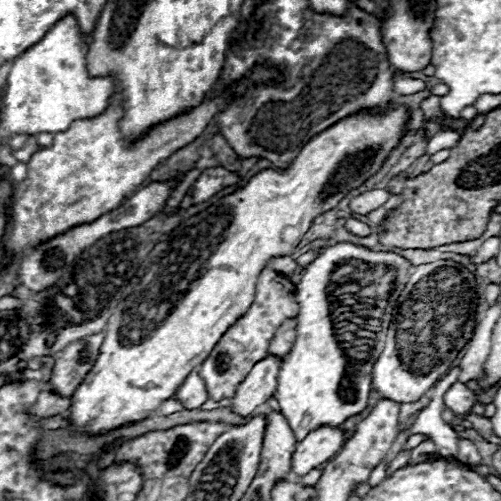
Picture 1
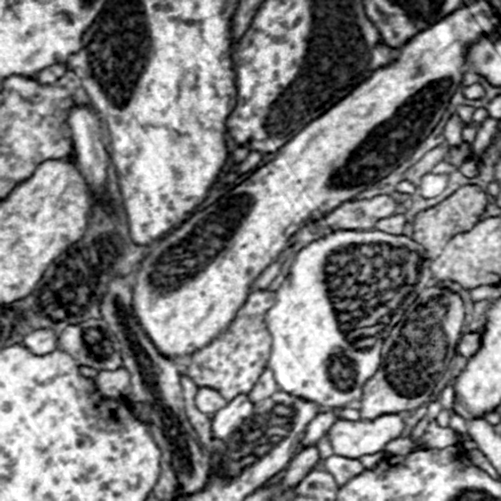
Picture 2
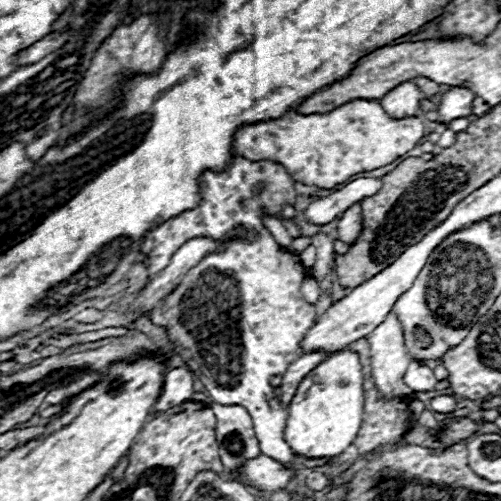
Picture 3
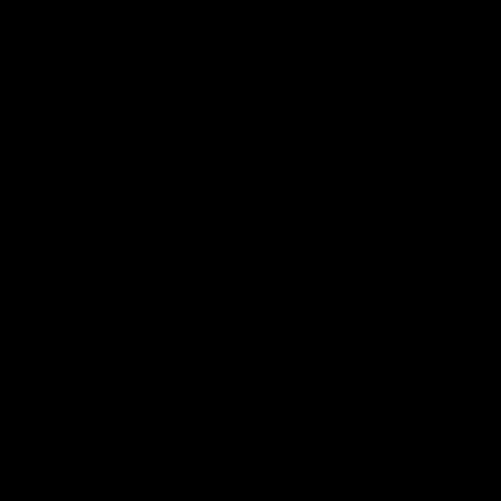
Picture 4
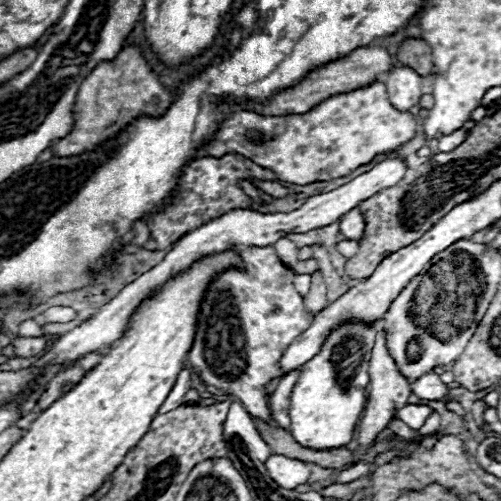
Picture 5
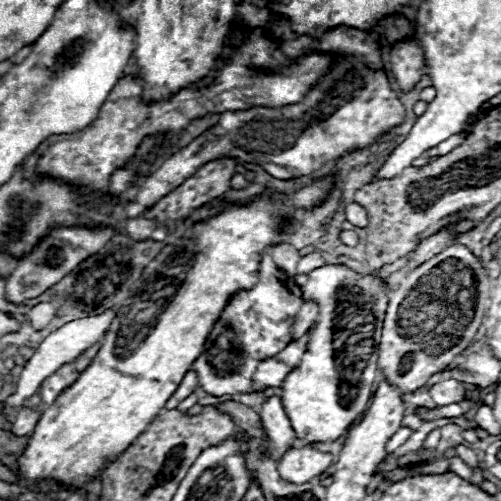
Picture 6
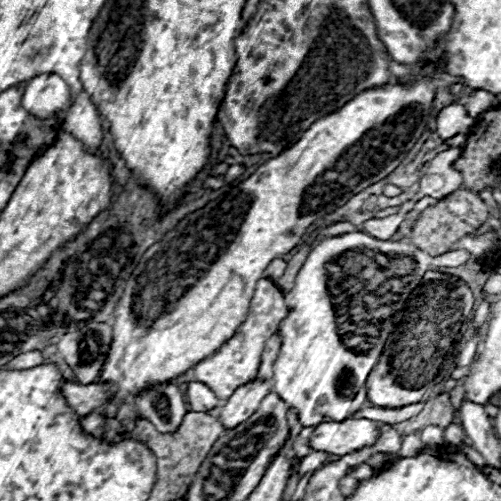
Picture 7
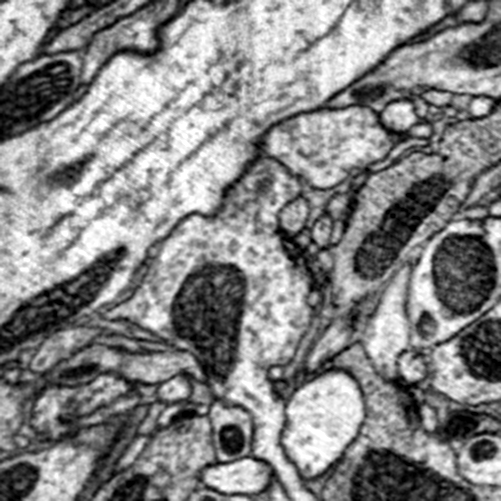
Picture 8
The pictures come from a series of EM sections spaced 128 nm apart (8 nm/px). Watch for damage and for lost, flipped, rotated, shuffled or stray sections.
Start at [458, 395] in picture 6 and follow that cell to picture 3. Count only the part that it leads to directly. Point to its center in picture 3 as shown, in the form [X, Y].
[421, 379]

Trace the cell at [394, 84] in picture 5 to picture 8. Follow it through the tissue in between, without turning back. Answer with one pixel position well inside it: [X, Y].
[398, 116]

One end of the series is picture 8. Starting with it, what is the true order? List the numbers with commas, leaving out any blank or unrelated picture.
8, 3, 5, 6, 1, 7, 2

